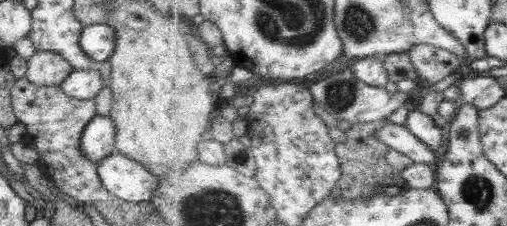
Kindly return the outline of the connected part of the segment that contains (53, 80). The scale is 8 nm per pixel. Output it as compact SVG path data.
M35 50L25 63L23 77L36 86L59 86L73 69L59 54L47 50Z

